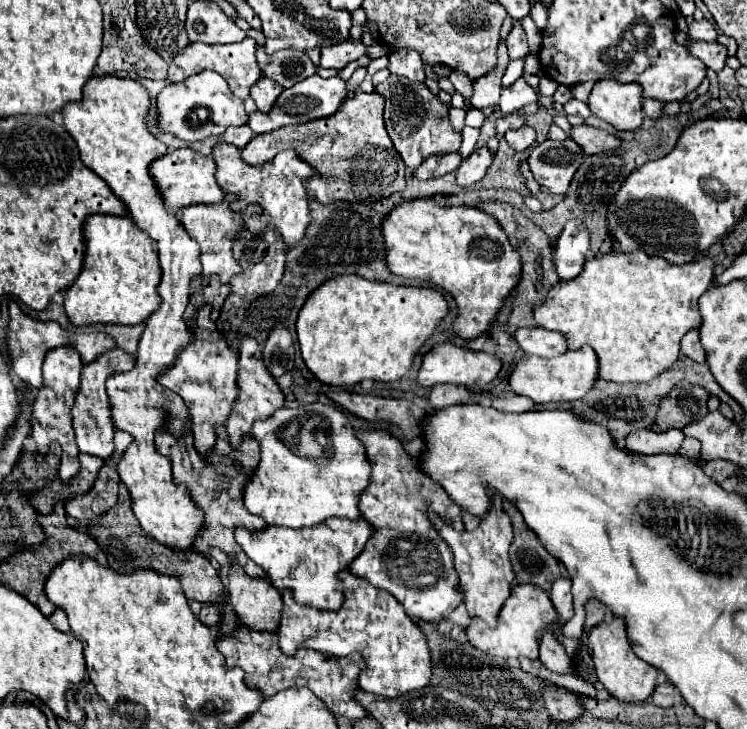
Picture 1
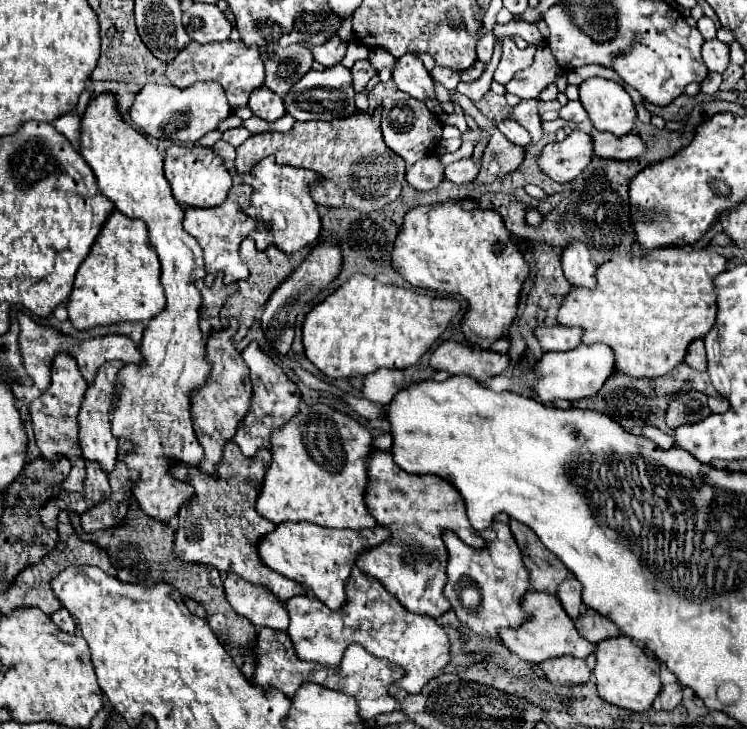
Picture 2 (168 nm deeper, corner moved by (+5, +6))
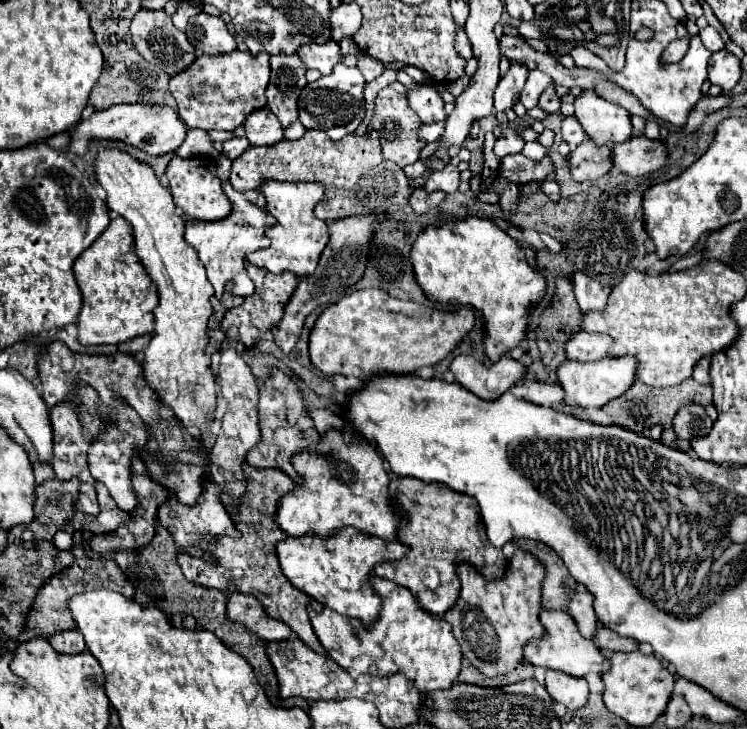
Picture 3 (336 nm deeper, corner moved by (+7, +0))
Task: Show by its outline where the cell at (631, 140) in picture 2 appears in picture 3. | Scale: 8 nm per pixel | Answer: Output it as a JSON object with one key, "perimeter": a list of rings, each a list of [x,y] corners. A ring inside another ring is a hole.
{"perimeter":[[[632,137],[626,143],[614,145],[612,161],[622,173],[630,177],[640,177],[652,171],[658,171],[666,165],[668,149],[660,139]]]}

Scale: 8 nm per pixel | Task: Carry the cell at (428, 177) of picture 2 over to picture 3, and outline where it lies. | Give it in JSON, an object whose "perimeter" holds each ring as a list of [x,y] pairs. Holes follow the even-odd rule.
{"perimeter":[[[416,189],[416,193],[412,193],[412,197],[410,197],[410,205],[418,215],[422,215],[422,213],[436,209],[444,201],[444,197],[446,195],[440,191],[438,193],[426,193],[424,189]]]}

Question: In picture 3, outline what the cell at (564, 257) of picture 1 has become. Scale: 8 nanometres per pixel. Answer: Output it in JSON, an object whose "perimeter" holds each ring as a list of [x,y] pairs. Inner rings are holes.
{"perimeter":[[[574,273],[572,283],[574,283],[574,293],[576,293],[582,313],[602,311],[606,307],[610,293],[598,281],[592,281],[592,277],[584,273]]]}

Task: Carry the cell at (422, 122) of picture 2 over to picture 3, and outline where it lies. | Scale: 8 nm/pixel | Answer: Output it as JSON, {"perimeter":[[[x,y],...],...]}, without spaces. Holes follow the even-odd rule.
{"perimeter":[[[392,87],[382,89],[374,101],[372,129],[378,133],[384,159],[394,161],[398,167],[406,167],[406,165],[418,161],[420,149],[424,147],[424,143],[418,139],[418,127],[420,127],[420,119],[416,117],[416,113],[412,113],[406,97],[396,93]]]}

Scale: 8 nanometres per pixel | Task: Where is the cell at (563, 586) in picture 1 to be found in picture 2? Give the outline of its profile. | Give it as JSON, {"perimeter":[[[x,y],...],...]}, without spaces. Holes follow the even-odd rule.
{"perimeter":[[[566,579],[558,585],[558,591],[556,591],[556,597],[560,599],[560,603],[570,619],[576,619],[582,609],[582,599],[580,599],[582,589],[580,587],[582,585],[576,579]]]}

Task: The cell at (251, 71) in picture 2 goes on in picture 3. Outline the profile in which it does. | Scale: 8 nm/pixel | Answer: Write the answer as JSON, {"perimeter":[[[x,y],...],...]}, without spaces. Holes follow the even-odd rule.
{"perimeter":[[[200,53],[196,61],[176,77],[170,79],[170,91],[178,103],[178,113],[184,117],[188,127],[198,127],[204,131],[222,129],[234,131],[244,123],[244,119],[256,111],[266,107],[266,87],[270,81],[270,55],[260,53],[228,53],[220,57],[208,57]]]}

